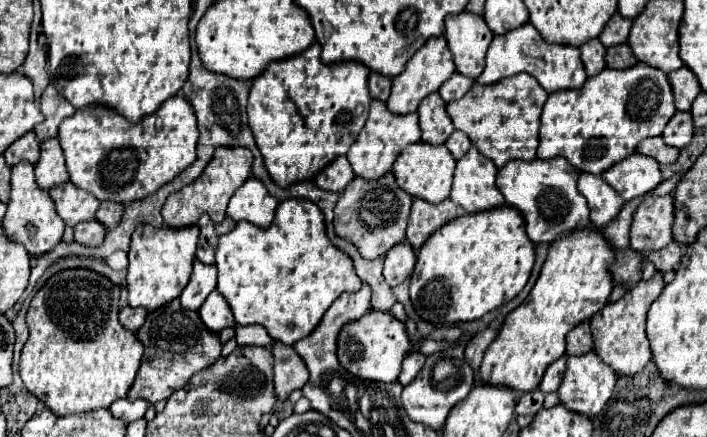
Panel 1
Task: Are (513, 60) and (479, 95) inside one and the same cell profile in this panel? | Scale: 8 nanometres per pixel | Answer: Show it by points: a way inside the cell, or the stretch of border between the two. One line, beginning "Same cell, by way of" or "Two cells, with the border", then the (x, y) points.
Two cells, with the border (477, 83), (485, 85), (495, 84), (504, 78), (526, 73), (534, 76), (549, 95)

